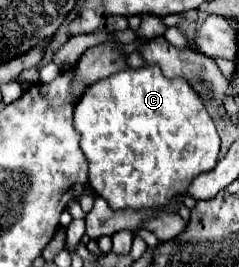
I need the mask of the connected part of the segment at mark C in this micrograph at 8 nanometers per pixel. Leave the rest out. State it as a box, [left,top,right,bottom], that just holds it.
[74,64,220,210]

